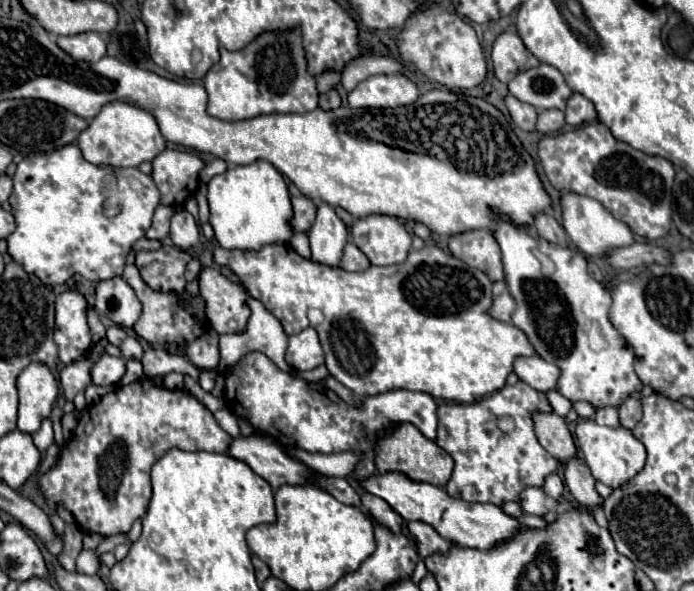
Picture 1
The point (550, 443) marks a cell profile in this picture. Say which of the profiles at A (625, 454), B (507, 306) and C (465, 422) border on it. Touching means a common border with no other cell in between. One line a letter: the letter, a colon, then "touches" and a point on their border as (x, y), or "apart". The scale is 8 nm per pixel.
A: touches (577, 446)
B: apart
C: touches (538, 439)

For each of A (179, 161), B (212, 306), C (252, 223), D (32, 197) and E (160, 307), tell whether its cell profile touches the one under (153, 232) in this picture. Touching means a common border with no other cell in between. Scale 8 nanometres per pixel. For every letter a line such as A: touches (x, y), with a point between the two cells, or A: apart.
A: touches (167, 205)
B: apart
C: apart
D: touches (151, 219)
E: apart

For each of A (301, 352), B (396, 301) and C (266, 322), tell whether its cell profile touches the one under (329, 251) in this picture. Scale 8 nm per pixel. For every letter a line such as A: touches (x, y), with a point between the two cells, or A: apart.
A: apart
B: touches (322, 264)
C: apart

